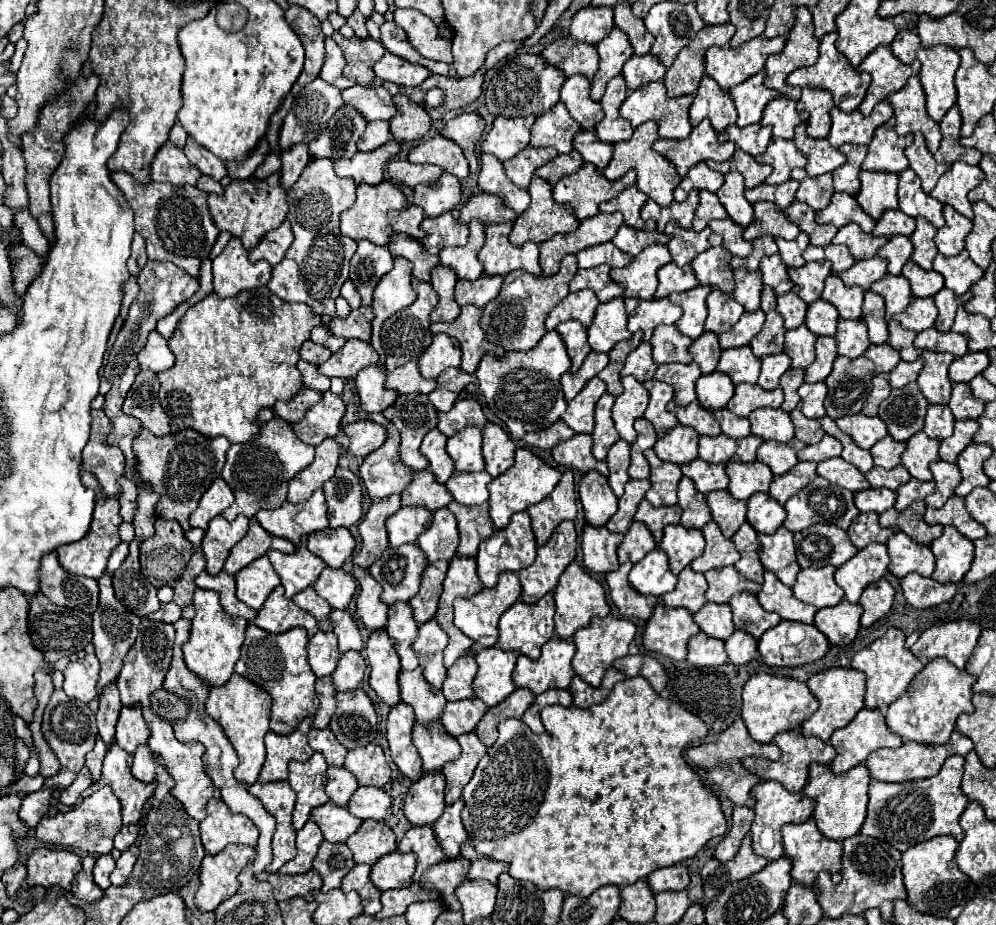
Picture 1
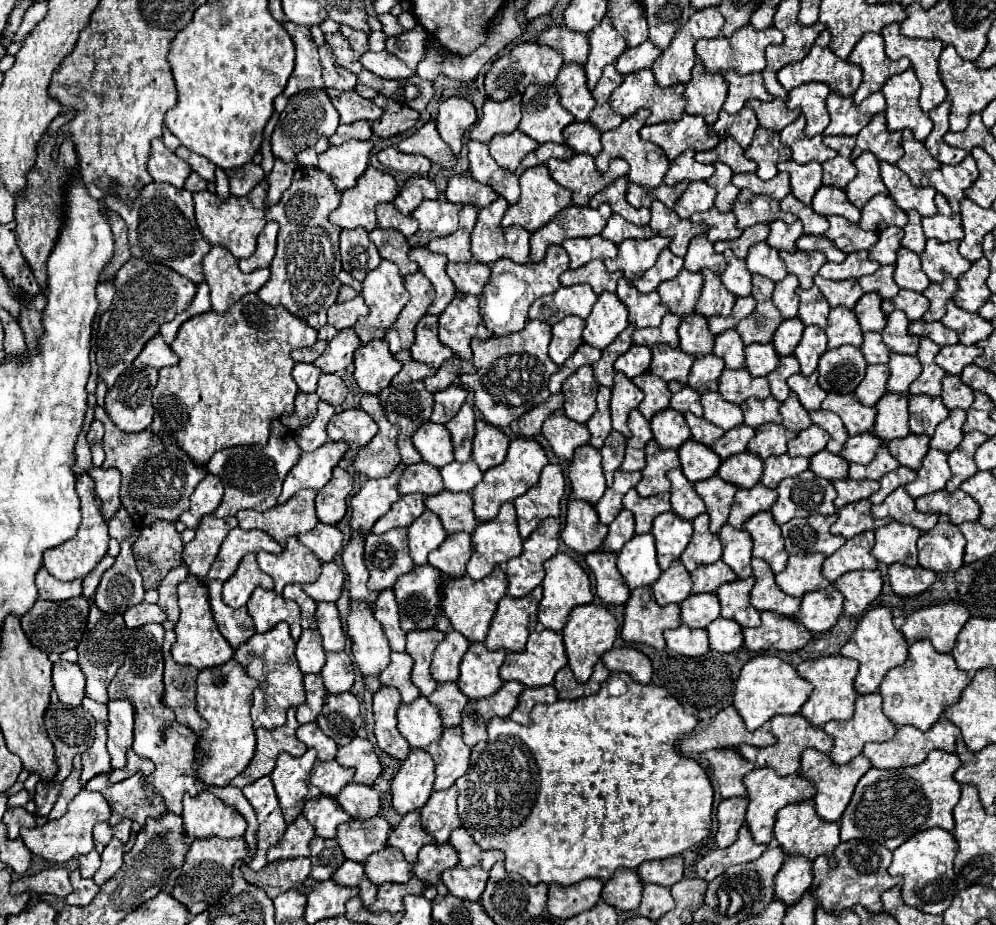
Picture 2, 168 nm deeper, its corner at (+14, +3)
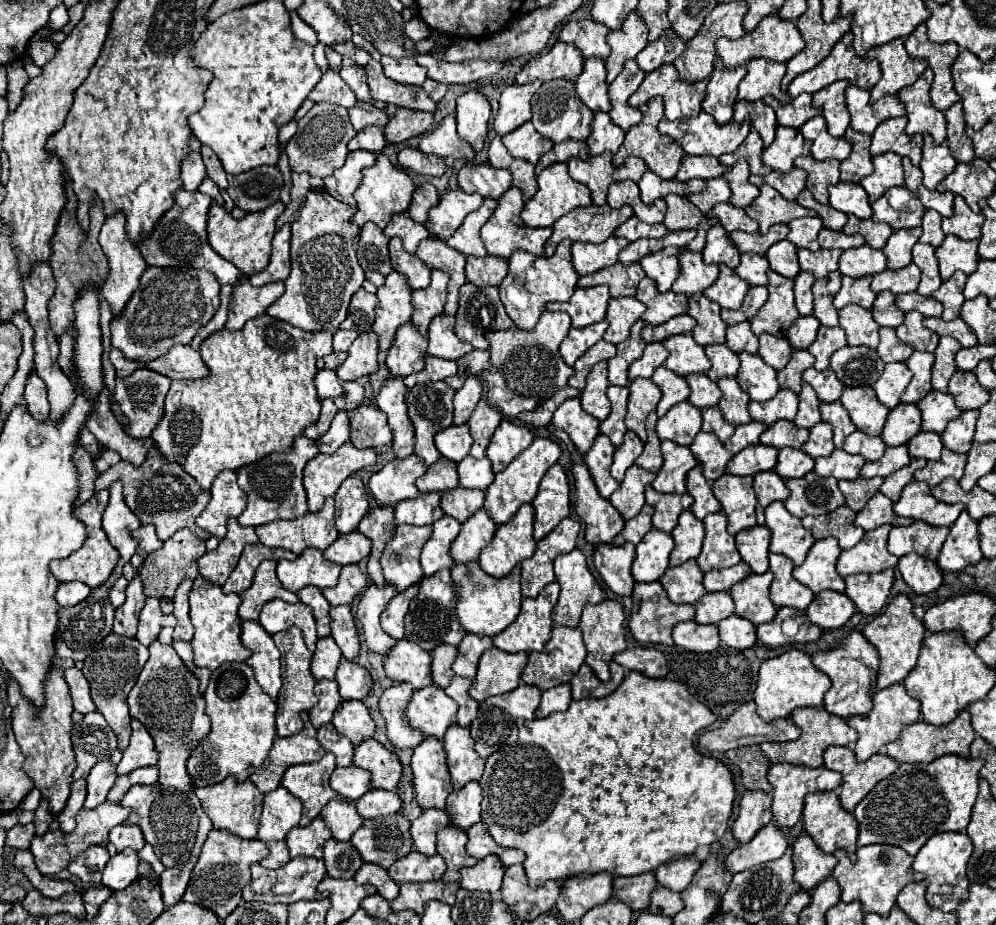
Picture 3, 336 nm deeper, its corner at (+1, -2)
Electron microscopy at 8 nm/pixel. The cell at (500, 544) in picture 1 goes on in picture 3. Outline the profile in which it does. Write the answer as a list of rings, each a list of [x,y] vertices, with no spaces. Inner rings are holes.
[[[525,503],[509,523],[497,527],[493,541],[479,555],[479,565],[485,573],[499,579],[533,555],[533,519],[535,509],[531,503]]]

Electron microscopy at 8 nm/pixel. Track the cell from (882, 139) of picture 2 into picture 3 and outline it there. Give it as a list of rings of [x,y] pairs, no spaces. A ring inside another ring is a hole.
[[[895,117],[883,121],[875,133],[871,143],[871,155],[881,155],[887,151],[907,155],[915,165],[921,161],[921,147],[923,147],[923,135],[907,135],[905,133],[907,117]]]

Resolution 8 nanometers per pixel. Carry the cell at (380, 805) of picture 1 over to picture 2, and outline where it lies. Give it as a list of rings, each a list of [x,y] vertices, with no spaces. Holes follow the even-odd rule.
[[[354,782],[346,784],[340,790],[340,794],[336,796],[336,802],[352,818],[372,818],[380,810],[378,792],[372,786],[360,786],[360,784],[354,784]]]

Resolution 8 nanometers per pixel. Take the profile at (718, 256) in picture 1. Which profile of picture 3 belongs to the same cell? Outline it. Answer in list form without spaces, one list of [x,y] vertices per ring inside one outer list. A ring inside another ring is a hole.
[[[713,225],[707,231],[707,245],[703,249],[705,263],[725,263],[727,267],[735,269],[739,265],[739,251],[729,239],[729,233],[721,225]]]

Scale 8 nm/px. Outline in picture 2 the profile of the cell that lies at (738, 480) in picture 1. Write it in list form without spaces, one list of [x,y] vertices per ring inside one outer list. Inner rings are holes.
[[[750,452],[730,456],[718,468],[718,476],[738,488],[752,488],[760,482],[762,460],[758,460],[758,456],[752,456]]]

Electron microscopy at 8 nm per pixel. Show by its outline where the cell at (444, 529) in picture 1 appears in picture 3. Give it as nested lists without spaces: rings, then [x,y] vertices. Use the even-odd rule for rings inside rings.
[[[447,515],[433,523],[433,535],[421,553],[421,565],[425,577],[431,577],[441,569],[451,569],[455,565],[453,557],[449,555],[449,549],[459,531],[461,531],[461,523]]]

